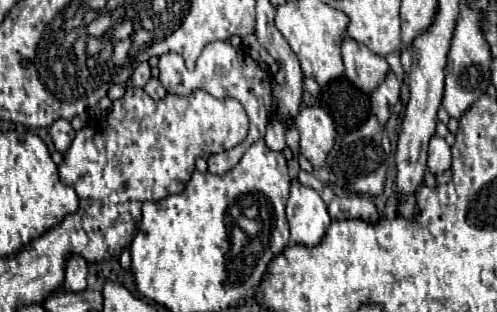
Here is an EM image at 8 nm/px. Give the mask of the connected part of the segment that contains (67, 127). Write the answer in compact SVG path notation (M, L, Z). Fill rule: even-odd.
M65 119L55 121L55 123L51 125L51 129L49 129L49 137L51 137L51 141L53 141L55 149L57 149L57 151L61 151L61 153L71 145L73 135L75 135L75 131L73 131L71 123L69 123L69 121L65 121Z

